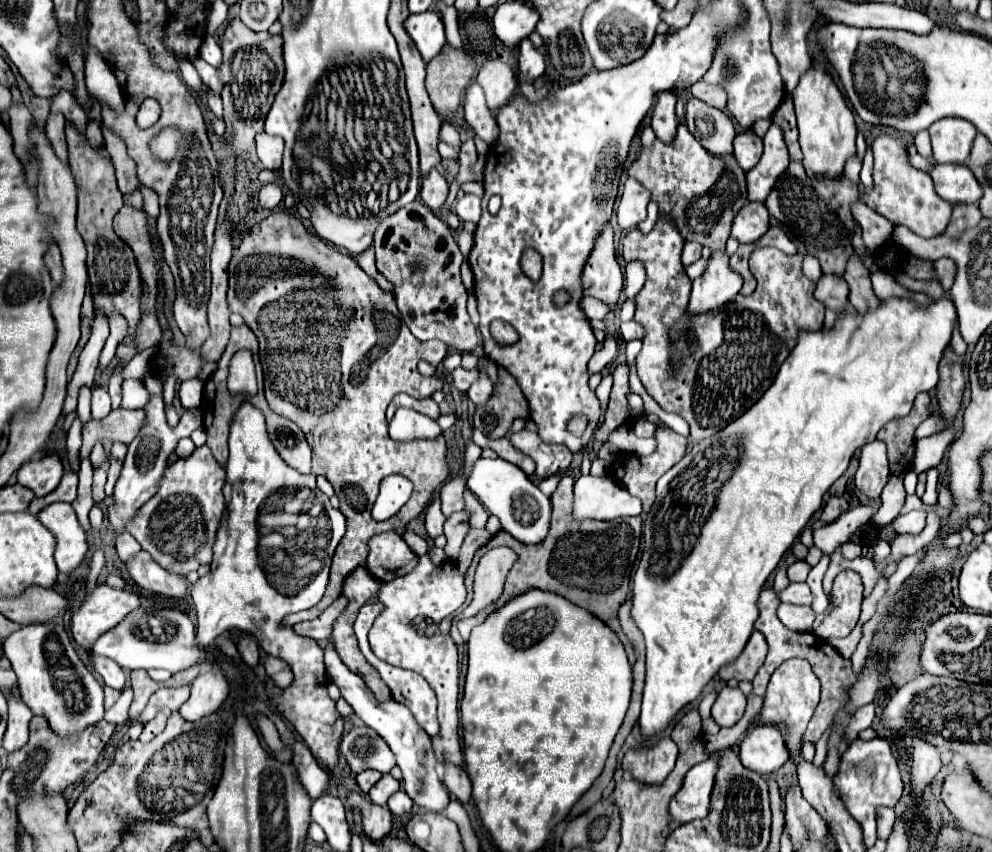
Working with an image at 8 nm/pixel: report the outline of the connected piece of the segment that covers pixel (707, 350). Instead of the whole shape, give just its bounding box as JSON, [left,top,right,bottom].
[622,219,824,441]

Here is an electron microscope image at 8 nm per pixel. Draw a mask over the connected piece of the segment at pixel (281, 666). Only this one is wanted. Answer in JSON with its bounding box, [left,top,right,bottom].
[264,655,292,689]

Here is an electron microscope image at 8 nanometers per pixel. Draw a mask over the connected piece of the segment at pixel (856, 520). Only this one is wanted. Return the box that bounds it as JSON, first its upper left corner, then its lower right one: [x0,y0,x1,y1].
[814,505,876,555]

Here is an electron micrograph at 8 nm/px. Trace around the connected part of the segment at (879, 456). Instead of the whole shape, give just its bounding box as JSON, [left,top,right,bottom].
[856,441,888,499]

